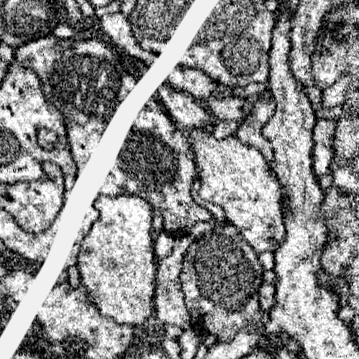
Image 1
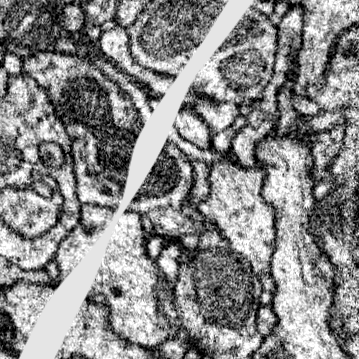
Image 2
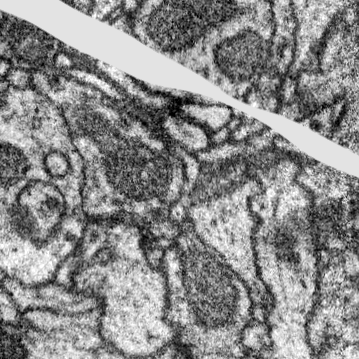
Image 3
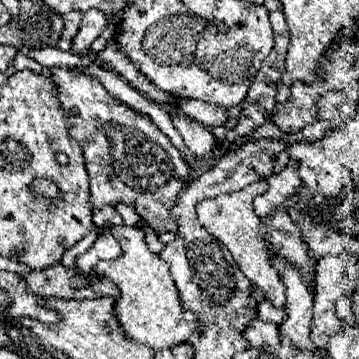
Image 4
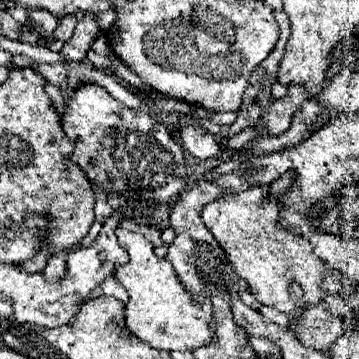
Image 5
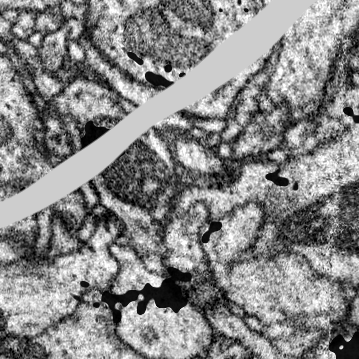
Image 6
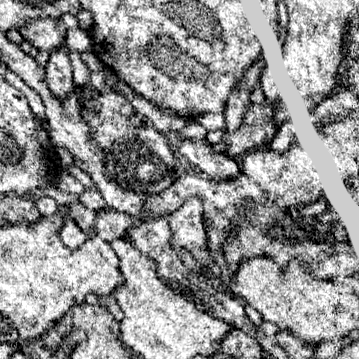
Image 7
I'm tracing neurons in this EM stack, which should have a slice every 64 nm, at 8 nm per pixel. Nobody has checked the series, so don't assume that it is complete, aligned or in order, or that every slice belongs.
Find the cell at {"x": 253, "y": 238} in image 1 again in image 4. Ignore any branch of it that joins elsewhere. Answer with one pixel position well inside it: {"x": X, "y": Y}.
{"x": 254, "y": 242}

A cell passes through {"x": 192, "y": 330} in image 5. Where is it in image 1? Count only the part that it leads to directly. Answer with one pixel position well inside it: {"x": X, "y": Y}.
{"x": 118, "y": 260}

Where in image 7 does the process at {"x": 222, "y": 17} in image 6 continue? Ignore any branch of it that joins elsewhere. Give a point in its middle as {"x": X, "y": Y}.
{"x": 173, "y": 38}

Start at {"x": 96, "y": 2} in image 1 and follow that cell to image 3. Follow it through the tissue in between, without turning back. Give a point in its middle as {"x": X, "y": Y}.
{"x": 105, "y": 0}

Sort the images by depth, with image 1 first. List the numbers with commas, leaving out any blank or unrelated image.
1, 2, 3, 4, 5, 6, 7

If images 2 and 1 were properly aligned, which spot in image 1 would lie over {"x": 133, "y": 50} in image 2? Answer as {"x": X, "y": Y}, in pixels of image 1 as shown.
{"x": 130, "y": 34}

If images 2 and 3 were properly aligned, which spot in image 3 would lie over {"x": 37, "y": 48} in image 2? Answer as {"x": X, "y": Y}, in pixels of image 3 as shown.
{"x": 39, "y": 65}

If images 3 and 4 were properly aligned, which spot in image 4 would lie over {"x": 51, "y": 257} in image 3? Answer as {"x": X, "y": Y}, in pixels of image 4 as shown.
{"x": 55, "y": 247}

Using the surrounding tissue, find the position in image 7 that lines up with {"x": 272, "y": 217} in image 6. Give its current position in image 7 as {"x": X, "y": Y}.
{"x": 275, "y": 208}

